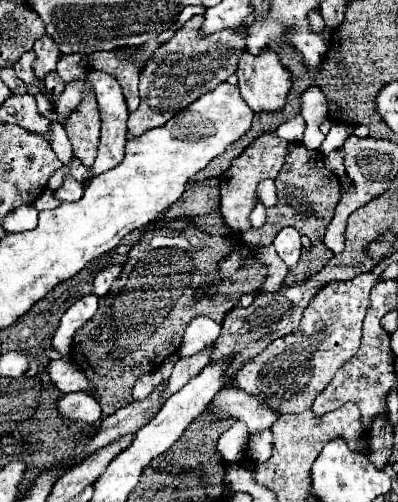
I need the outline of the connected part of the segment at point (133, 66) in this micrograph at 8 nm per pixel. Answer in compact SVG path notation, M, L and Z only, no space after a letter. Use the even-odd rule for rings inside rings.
M127 48L123 52L115 50L115 52L97 52L89 56L89 66L93 70L105 70L107 74L111 74L123 88L129 112L135 112L139 106L139 92L137 92L137 84L139 84L139 74L143 70L143 62L137 56L139 48Z

